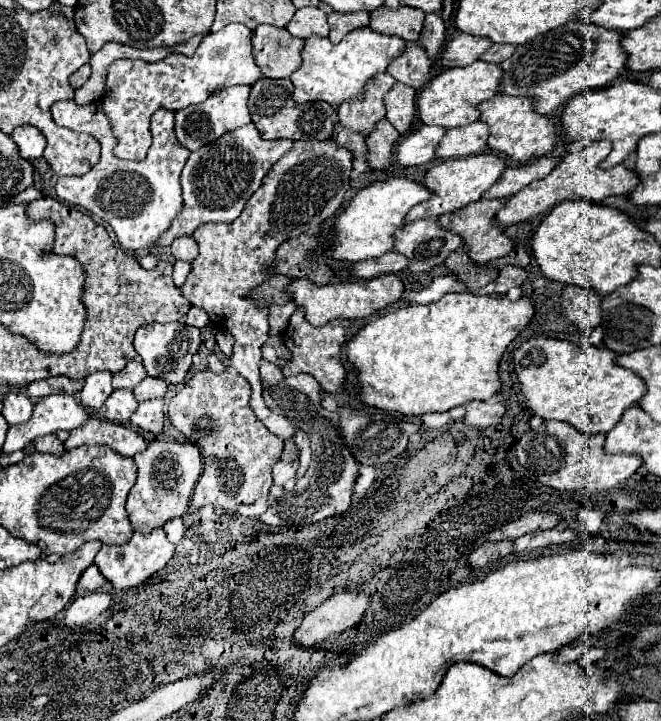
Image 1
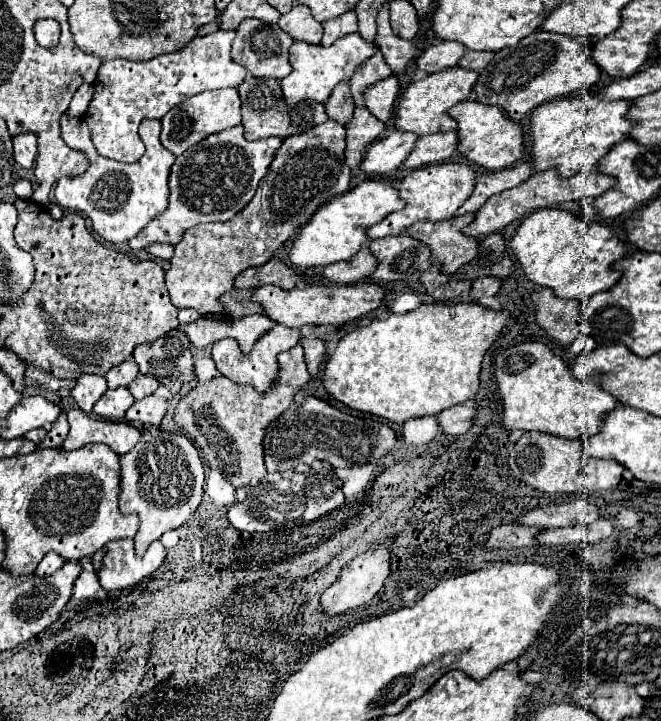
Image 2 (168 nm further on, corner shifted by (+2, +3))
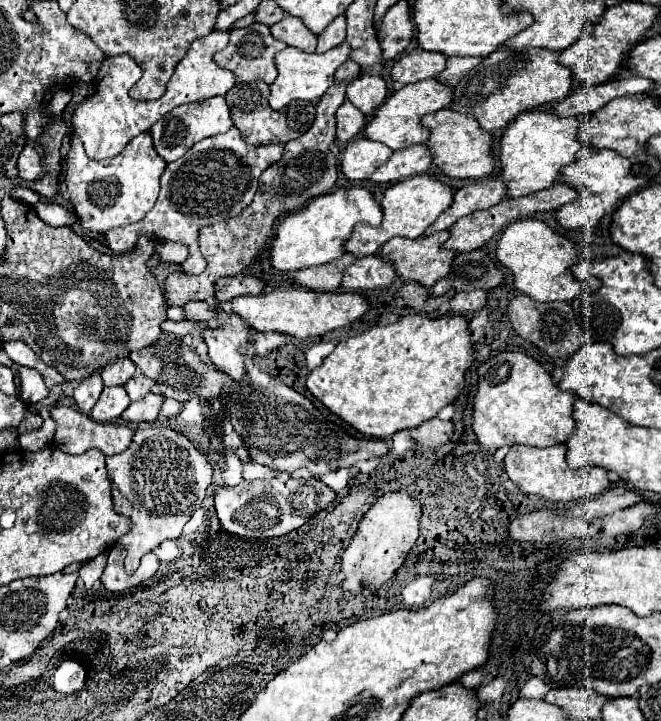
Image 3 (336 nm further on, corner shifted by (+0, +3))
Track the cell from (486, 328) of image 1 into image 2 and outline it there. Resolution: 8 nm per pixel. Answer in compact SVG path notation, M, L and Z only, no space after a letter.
M436 303L420 305L410 313L390 315L384 321L372 321L366 327L354 329L336 345L328 357L322 385L346 407L360 413L370 413L390 423L404 423L412 417L438 415L440 411L474 399L480 385L480 363L488 347L496 341L508 321L506 311L492 311L478 303Z

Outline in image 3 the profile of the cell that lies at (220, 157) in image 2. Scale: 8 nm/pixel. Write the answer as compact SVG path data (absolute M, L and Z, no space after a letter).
M228 129L222 135L214 135L196 143L184 157L168 163L162 175L162 189L156 205L146 213L142 221L136 225L128 225L122 229L112 229L104 235L104 243L116 251L132 251L138 243L138 237L162 239L162 241L178 241L188 247L188 259L184 261L184 271L188 275L198 275L204 271L206 261L198 249L198 229L204 225L212 225L218 221L226 221L238 215L244 207L248 207L256 195L258 179L264 169L276 163L282 157L280 145L246 145L238 129Z

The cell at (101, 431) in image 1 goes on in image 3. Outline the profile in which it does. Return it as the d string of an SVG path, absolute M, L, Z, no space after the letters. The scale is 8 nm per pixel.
M54 407L50 413L56 421L56 435L54 435L53 445L58 449L62 449L64 453L70 453L70 455L80 455L86 449L94 449L94 447L104 451L106 455L116 455L116 453L126 451L132 443L132 437L134 437L134 431L126 425L96 423L88 415L76 411L72 407Z

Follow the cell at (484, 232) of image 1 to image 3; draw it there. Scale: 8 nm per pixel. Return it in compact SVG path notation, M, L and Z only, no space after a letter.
M446 229L446 231L432 233L432 235L426 235L426 237L416 237L416 239L394 237L394 239L390 239L390 241L380 249L380 255L396 263L396 273L398 273L404 281L410 279L410 281L422 283L424 287L432 287L438 279L446 277L446 275L450 273L450 269L452 269L456 251L442 247L448 239L450 239L450 231L448 231L448 229Z

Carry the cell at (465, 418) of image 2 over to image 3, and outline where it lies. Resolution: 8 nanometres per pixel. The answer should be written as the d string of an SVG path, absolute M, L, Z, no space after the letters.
M438 417L422 423L420 427L412 429L412 439L418 441L424 447L440 447L444 443L448 443L454 435L454 421L442 421Z

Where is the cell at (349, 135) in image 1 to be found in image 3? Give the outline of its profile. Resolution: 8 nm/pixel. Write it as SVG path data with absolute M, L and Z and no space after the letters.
M354 62L343 63L335 73L335 80L338 82L347 81L352 82L359 76L360 68Z

